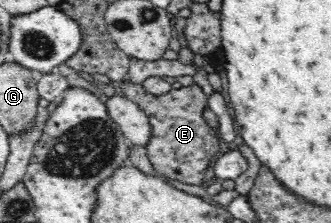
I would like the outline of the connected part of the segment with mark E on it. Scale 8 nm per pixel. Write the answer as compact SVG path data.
M128 75L123 77L119 89L125 98L137 104L149 118L152 133L146 145L147 156L157 173L185 185L204 185L203 179L211 159L221 149L218 132L203 117L208 107L208 96L195 83L172 89L166 94L154 95L147 92L142 84L135 84L129 79Z

